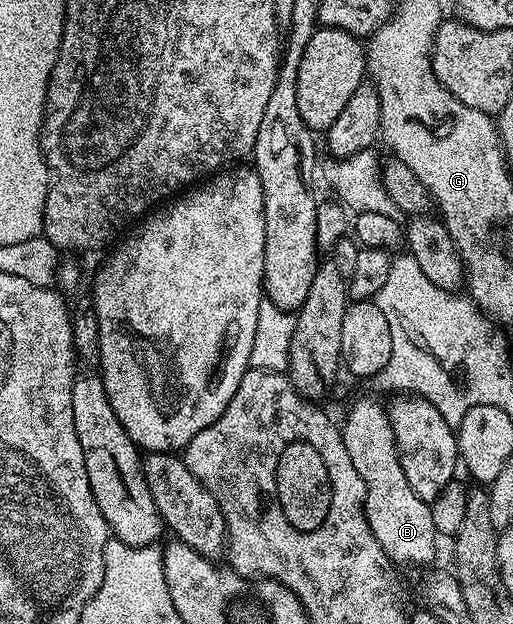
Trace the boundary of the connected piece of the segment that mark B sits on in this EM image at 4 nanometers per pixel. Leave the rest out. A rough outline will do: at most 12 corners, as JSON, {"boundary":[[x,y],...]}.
{"boundary":[[360,400],[342,424],[364,513],[393,565],[428,564],[429,501],[402,474],[388,409]]}

